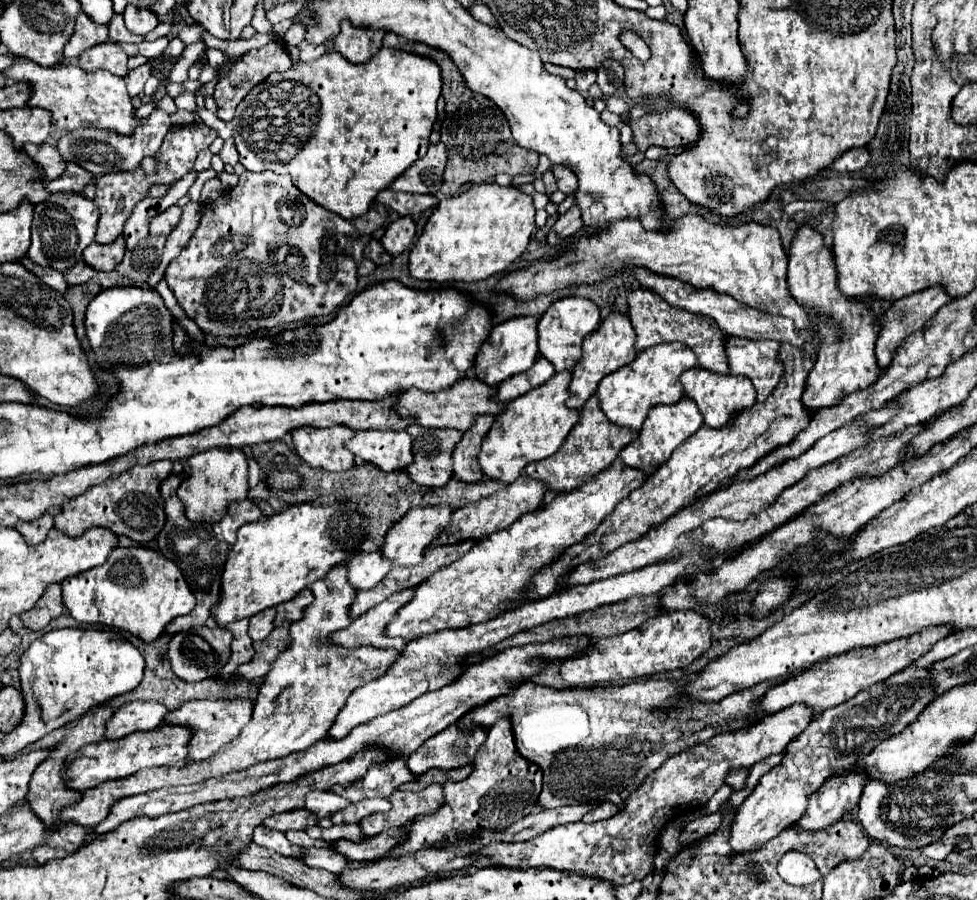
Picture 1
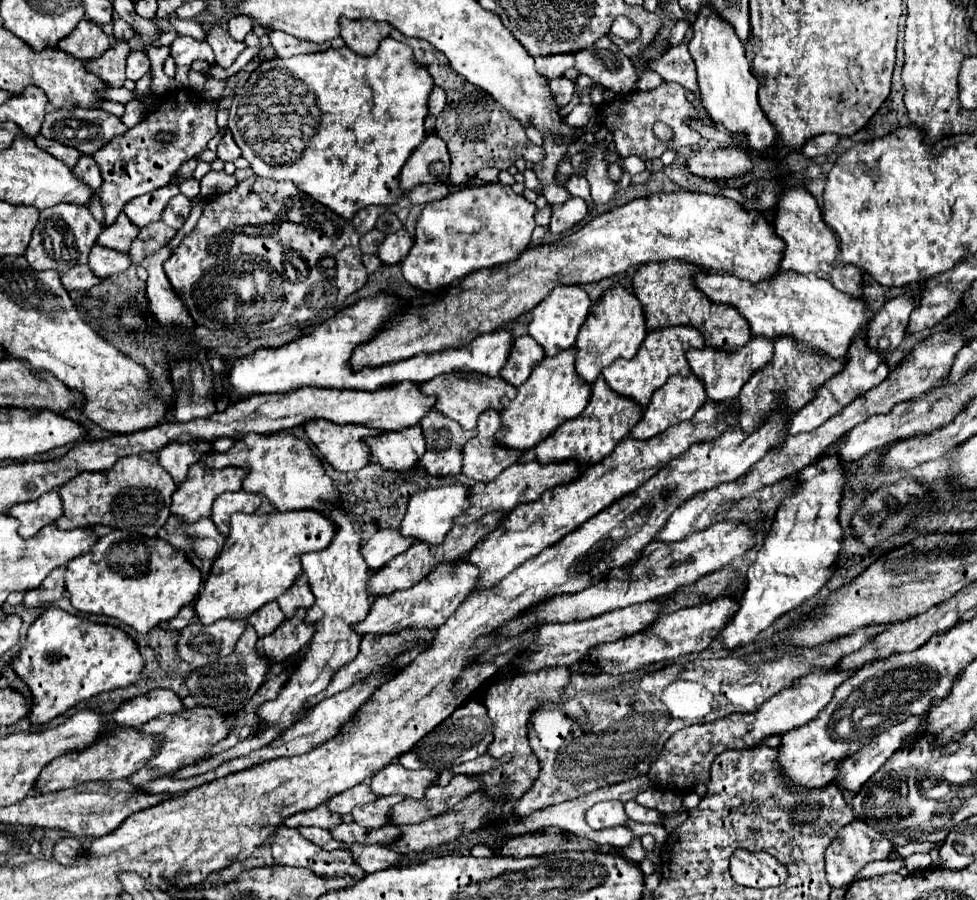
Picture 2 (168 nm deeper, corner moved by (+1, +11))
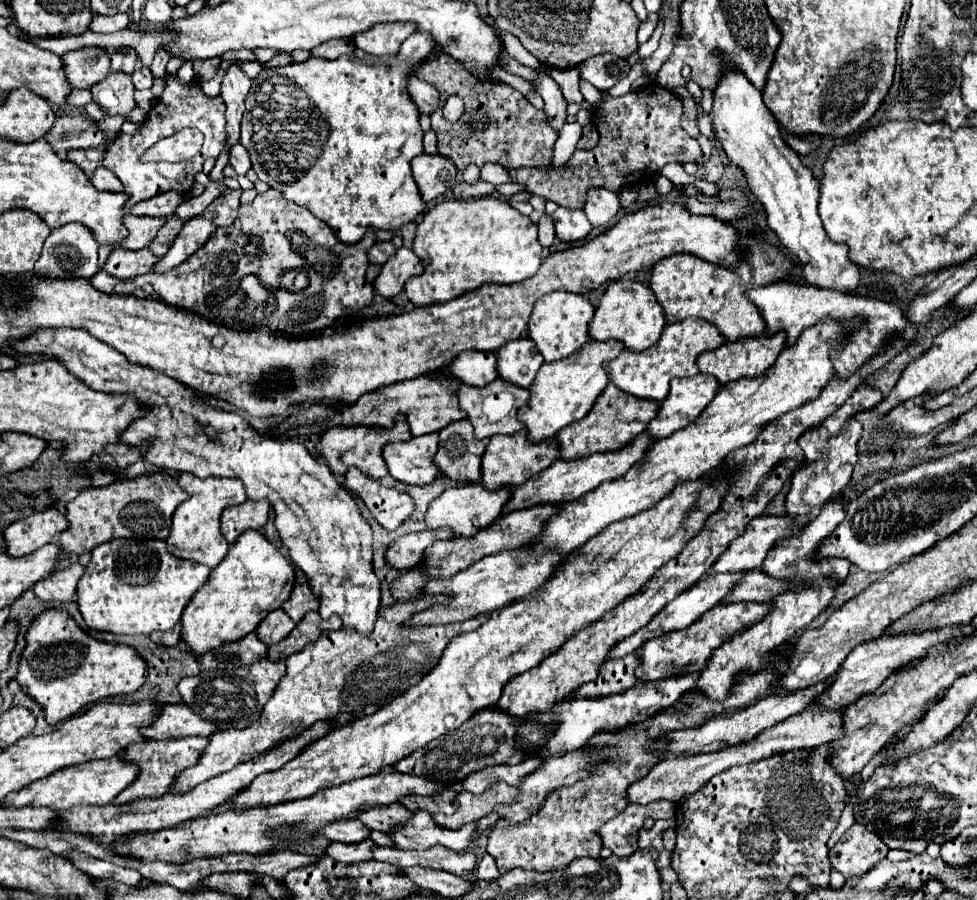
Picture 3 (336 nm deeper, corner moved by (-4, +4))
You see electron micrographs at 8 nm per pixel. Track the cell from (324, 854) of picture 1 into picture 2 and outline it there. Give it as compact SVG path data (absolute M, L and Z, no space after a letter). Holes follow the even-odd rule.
M357 844L357 848L345 848L353 854L353 860L367 872L375 872L375 870L385 870L389 866L393 866L401 854L385 848L385 846L367 846L367 844Z

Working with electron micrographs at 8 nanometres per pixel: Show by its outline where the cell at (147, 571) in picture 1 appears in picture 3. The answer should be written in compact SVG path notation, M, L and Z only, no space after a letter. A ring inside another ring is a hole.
M116 539L98 545L86 573L78 581L78 607L90 629L116 635L150 635L152 631L172 629L192 599L206 583L210 567L178 559L166 551L160 539L134 541Z

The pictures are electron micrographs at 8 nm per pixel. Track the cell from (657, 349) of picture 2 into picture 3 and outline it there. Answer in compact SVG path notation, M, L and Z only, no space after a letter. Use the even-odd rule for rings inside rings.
M684 319L680 323L666 325L662 331L662 337L656 345L648 347L648 351L622 351L608 367L610 381L620 387L622 391L640 397L640 399L654 399L654 401L664 401L668 395L670 379L674 377L692 377L698 371L696 359L702 351L716 349L724 343L726 339L722 333L708 321L700 319Z

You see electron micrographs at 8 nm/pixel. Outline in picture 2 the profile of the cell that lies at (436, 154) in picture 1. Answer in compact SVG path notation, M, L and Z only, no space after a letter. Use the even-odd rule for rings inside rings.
M431 132L419 148L409 156L405 162L399 184L401 190L411 190L419 184L431 184L431 182L447 182L449 176L449 152L447 144Z

